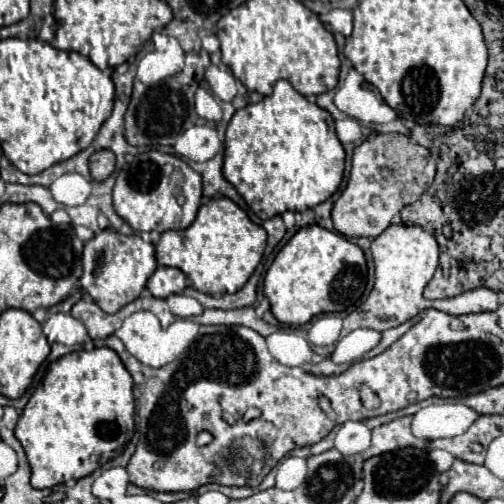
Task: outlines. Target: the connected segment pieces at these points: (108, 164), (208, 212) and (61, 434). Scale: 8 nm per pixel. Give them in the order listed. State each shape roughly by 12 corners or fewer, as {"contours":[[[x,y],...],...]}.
{"contours":[[[110,150],[90,156],[92,180],[102,182],[114,172],[116,158]],[[230,198],[200,206],[156,244],[204,294],[234,294],[266,230]],[[110,348],[52,362],[16,424],[42,490],[120,456],[132,376]]]}

